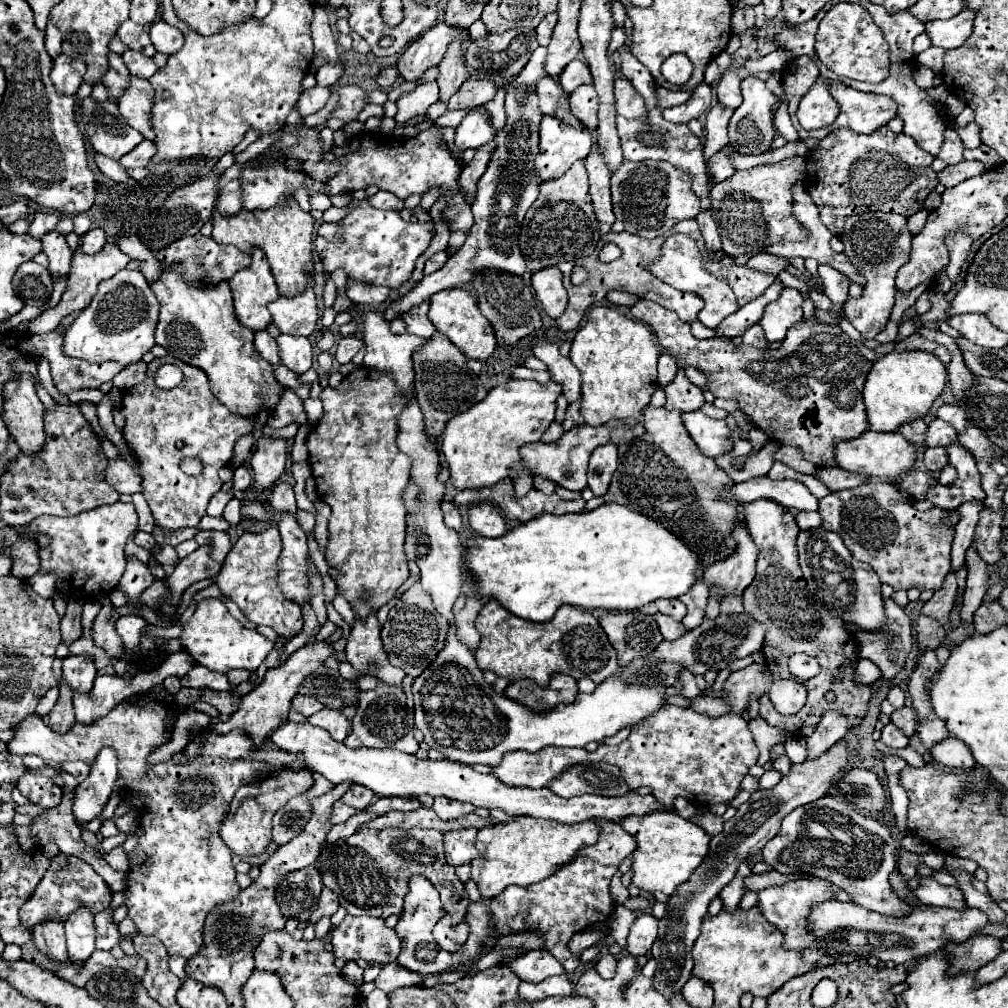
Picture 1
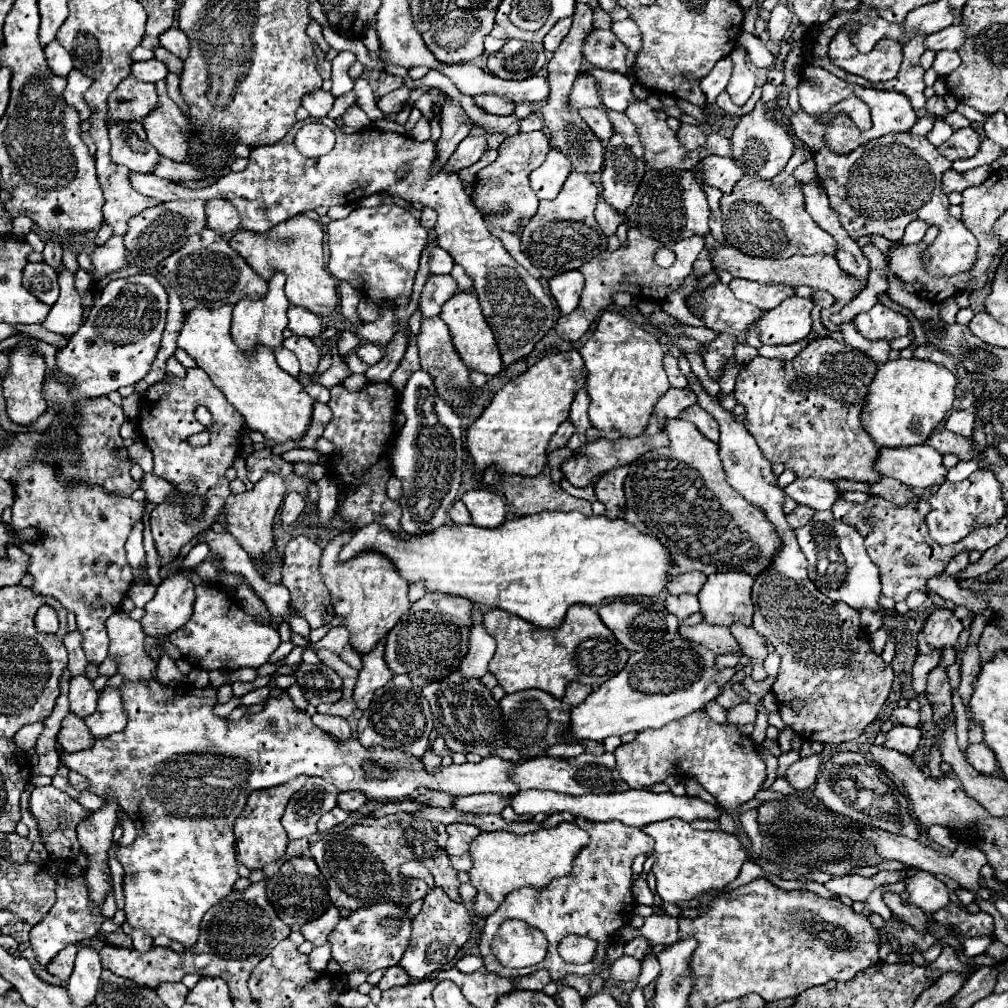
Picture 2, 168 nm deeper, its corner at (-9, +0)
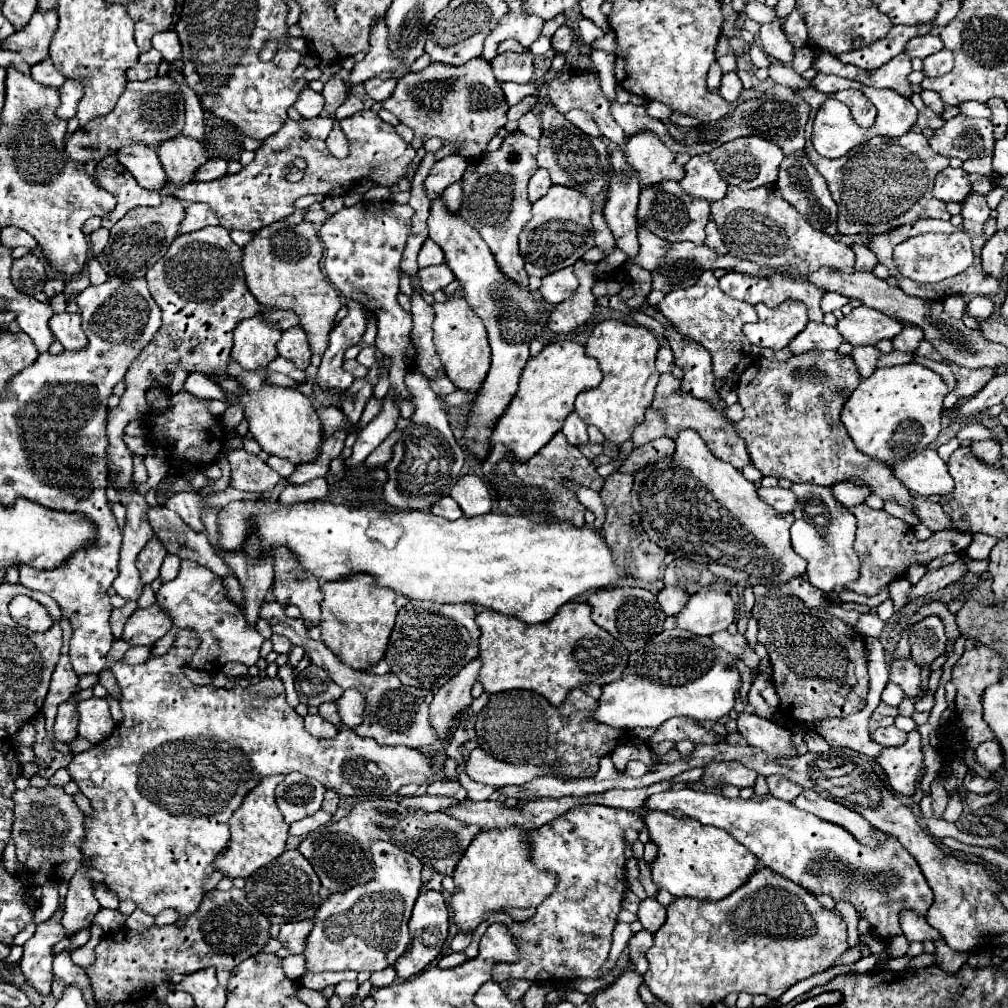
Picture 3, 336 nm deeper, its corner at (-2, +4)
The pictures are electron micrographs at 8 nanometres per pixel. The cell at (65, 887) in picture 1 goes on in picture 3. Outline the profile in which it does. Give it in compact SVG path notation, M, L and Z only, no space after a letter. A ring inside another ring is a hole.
M64 905L56 909L56 913L36 925L36 933L32 939L24 943L24 955L20 959L20 969L26 981L36 987L42 995L50 993L52 983L52 947L68 939L64 925L60 925L60 917L64 913Z

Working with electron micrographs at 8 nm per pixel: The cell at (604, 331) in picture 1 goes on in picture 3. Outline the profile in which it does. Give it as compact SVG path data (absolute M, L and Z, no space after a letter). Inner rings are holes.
M616 319L598 323L586 341L586 355L598 359L602 369L602 383L586 389L576 397L576 413L586 425L596 425L610 443L622 445L632 437L636 425L644 421L644 411L654 399L654 389L660 373L654 367L658 341L650 329L642 325L626 325Z

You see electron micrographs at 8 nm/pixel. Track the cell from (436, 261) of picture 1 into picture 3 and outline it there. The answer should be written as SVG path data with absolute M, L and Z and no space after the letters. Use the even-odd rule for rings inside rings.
M426 239L424 245L422 245L422 249L420 249L420 255L418 255L420 269L430 267L430 265L442 265L442 263L444 263L442 249L432 239Z

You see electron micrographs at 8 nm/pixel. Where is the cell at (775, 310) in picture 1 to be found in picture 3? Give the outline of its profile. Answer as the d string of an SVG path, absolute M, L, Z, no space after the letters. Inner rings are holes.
M788 299L774 309L766 307L764 303L758 303L756 313L758 321L746 323L744 333L750 343L758 347L784 349L808 323L804 303L794 299Z

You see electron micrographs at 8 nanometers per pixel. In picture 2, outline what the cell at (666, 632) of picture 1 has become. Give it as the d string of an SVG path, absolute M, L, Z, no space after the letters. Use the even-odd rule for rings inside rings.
M699 623L695 627L681 627L679 629L683 639L691 639L695 643L701 643L705 647L709 647L711 651L715 651L715 655L727 655L727 653L737 653L741 647L737 643L737 639L731 635L729 629L723 627L715 627L709 623Z

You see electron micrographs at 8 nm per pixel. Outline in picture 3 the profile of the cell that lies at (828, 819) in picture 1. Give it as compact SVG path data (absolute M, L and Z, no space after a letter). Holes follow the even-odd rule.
M904 909L900 913L900 927L904 937L912 943L912 941L934 941L940 937L940 933L928 925L928 921L922 915L916 915L914 911Z

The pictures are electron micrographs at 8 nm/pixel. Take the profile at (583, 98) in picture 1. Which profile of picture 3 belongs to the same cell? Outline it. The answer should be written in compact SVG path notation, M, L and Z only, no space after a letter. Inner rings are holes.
M572 109L572 111L566 113L566 119L572 121L578 129L582 129L586 135L590 135L590 137L600 137L600 129L596 127L596 121L594 121L586 111Z

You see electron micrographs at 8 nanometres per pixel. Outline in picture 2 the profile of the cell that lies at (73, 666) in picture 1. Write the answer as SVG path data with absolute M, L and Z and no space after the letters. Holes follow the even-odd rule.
M77 675L69 683L69 711L75 713L77 717L85 719L91 715L97 707L99 693L95 691L93 683L85 675Z

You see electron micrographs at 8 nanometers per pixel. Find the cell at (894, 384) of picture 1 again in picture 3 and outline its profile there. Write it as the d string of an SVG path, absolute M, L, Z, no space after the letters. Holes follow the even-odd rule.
M918 363L880 367L860 381L842 409L842 423L862 453L884 463L900 461L910 453L922 451L936 439L946 395L948 387L944 379Z

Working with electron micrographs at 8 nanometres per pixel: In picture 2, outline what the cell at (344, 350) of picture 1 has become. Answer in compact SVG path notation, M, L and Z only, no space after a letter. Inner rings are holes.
M367 341L367 343L361 343L361 345L355 349L355 353L357 353L359 359L365 361L367 365L375 365L375 363L379 363L381 357L383 357L383 347Z

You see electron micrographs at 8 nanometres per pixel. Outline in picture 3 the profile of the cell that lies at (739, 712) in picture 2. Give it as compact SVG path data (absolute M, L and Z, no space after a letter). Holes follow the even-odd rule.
M740 713L738 719L738 731L744 735L744 739L754 745L754 747L760 747L766 751L768 757L794 757L796 755L796 749L792 751L790 747L790 731L768 721L768 719L762 719L754 713Z

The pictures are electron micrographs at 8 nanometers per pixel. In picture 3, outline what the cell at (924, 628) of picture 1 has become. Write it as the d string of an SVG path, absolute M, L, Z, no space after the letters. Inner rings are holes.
M910 657L894 659L890 681L900 685L908 697L916 697L920 693L920 671L922 667L916 667L916 663L912 663Z

